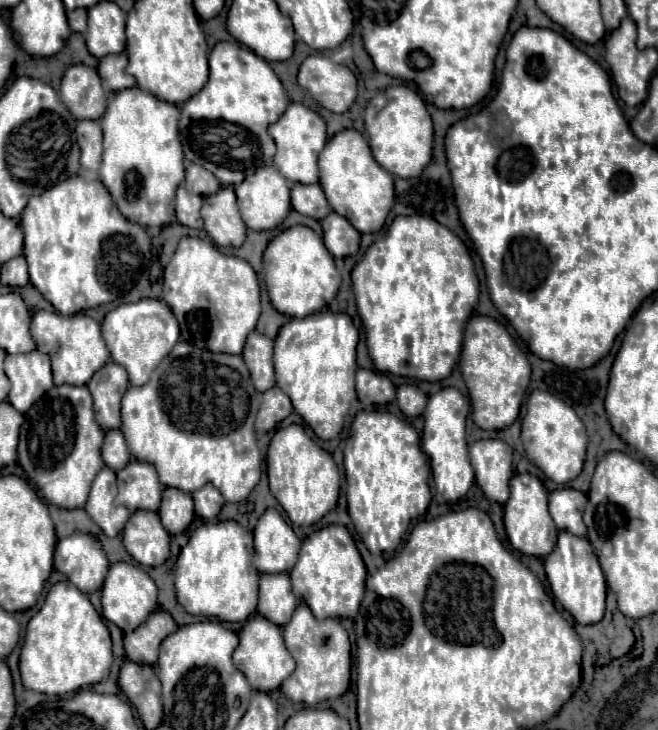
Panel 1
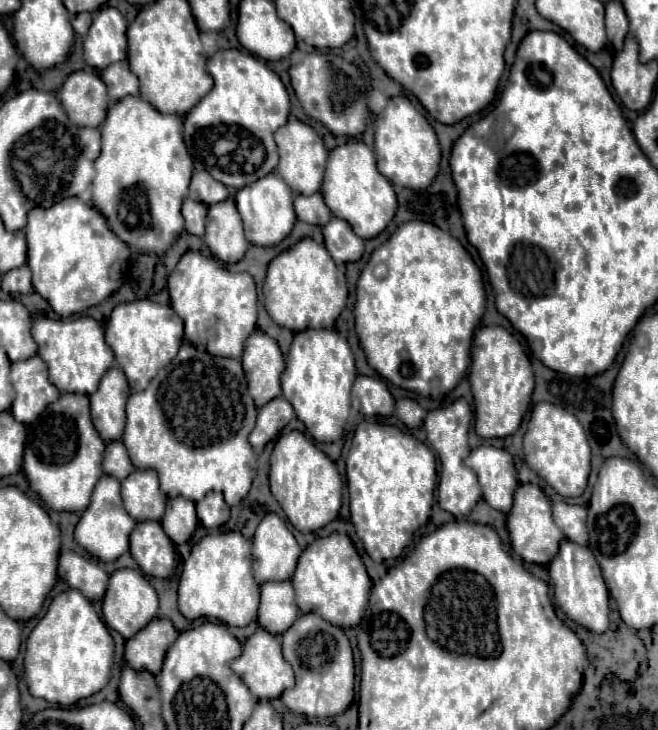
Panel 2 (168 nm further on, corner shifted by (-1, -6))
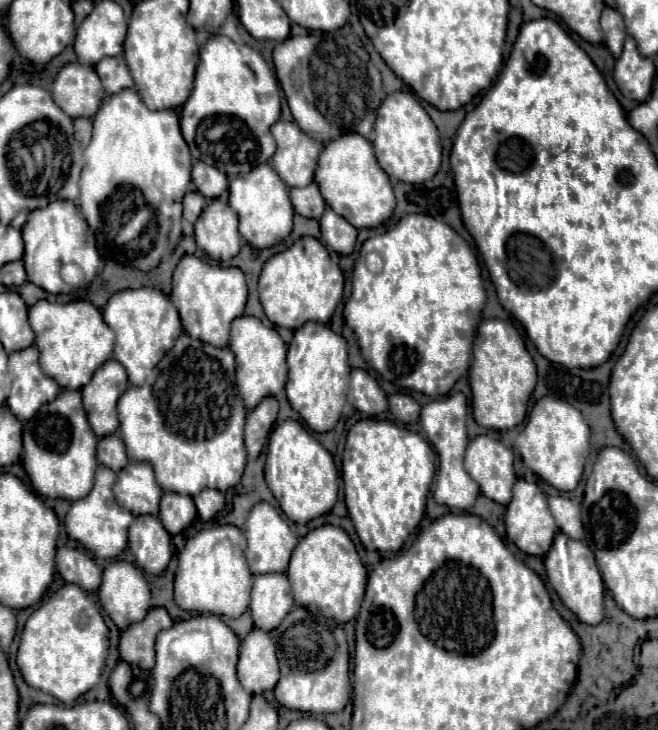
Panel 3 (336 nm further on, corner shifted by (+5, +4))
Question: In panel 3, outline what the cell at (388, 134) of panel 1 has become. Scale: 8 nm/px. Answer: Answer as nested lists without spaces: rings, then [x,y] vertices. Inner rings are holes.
[[[395,92],[383,100],[381,108],[377,110],[373,148],[379,166],[389,174],[389,178],[407,184],[421,184],[425,180],[431,180],[441,166],[441,144],[437,126],[411,92]]]

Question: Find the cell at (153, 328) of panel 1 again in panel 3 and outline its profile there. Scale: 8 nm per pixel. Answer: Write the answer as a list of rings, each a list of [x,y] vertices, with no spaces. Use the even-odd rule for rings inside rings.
[[[157,288],[121,290],[113,294],[103,308],[103,318],[115,332],[115,358],[125,366],[129,384],[133,386],[141,386],[145,382],[147,374],[173,348],[175,340],[183,332],[177,308]]]

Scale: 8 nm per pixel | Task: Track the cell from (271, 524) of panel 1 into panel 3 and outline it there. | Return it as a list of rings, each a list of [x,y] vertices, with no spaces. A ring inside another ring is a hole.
[[[259,502],[253,506],[247,524],[245,524],[245,538],[247,538],[247,562],[251,574],[261,572],[285,572],[291,552],[297,546],[297,536],[291,532],[285,518],[279,514],[277,508],[273,508],[269,502]]]

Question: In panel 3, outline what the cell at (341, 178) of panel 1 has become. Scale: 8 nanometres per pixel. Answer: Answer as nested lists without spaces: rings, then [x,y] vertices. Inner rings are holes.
[[[355,132],[341,136],[325,146],[317,160],[315,182],[319,184],[327,206],[349,220],[355,228],[381,226],[395,210],[395,194],[389,176],[381,172],[371,142],[363,136],[357,136]]]

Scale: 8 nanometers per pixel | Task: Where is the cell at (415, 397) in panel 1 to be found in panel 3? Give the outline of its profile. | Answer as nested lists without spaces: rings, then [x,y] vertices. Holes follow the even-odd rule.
[[[391,394],[389,396],[389,410],[403,424],[415,424],[419,420],[421,406],[409,394]]]

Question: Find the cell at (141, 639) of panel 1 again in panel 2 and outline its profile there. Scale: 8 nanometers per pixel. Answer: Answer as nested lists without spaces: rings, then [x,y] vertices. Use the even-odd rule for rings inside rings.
[[[167,618],[151,620],[139,634],[125,642],[125,662],[135,670],[157,674],[161,670],[167,648],[175,642],[179,630]]]

